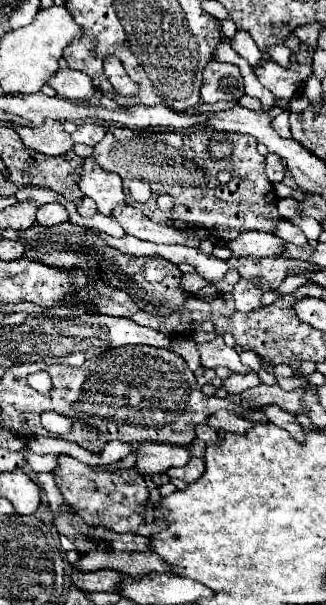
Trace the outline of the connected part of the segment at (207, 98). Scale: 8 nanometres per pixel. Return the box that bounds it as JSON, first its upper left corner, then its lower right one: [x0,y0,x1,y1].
[200,60,244,104]

